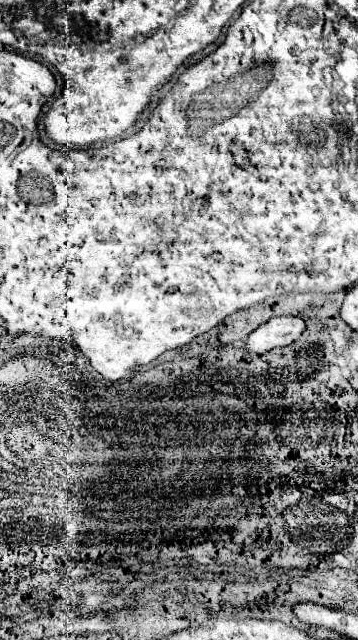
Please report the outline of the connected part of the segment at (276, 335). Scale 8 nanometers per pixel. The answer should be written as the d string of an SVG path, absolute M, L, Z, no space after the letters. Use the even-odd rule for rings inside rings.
M272 317L268 323L254 329L246 343L244 351L252 355L264 355L276 347L286 347L302 335L306 321L302 317Z

